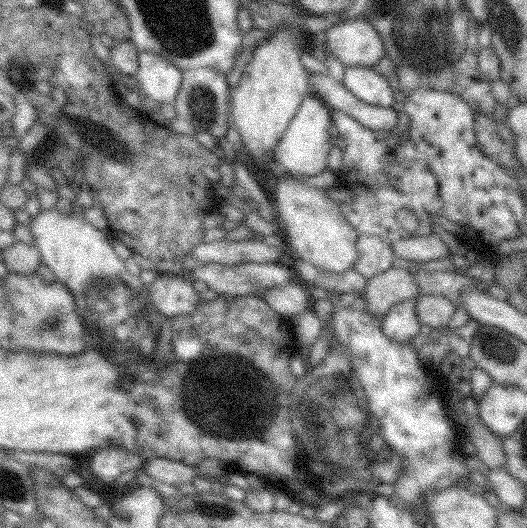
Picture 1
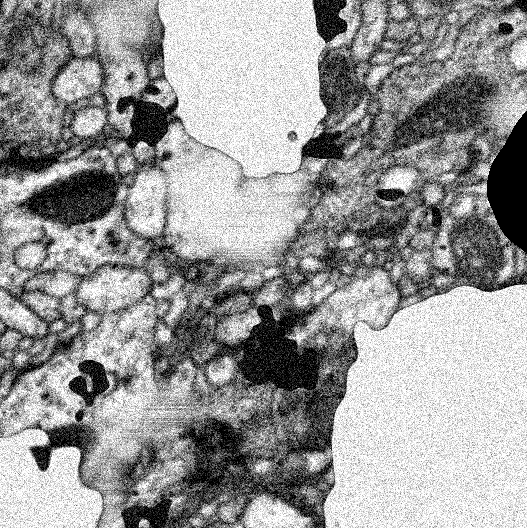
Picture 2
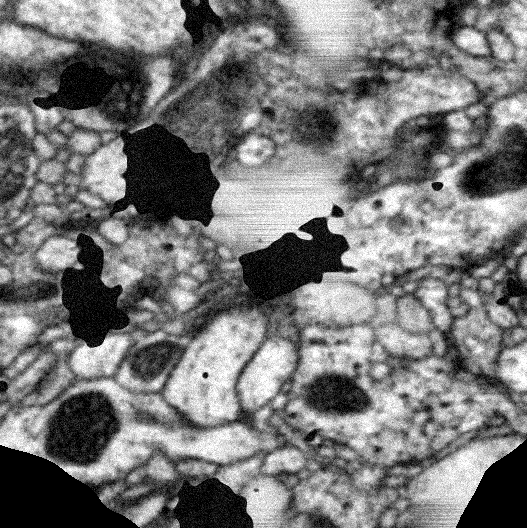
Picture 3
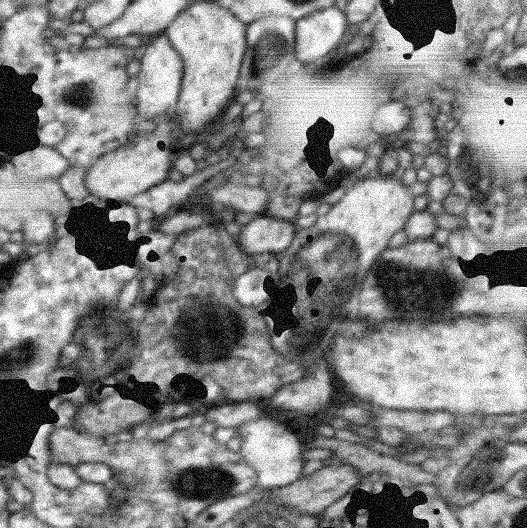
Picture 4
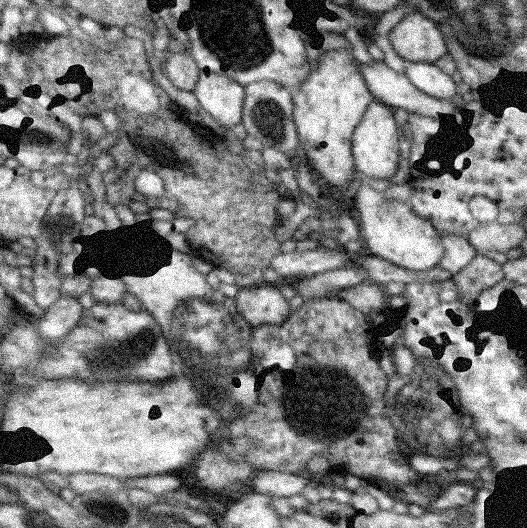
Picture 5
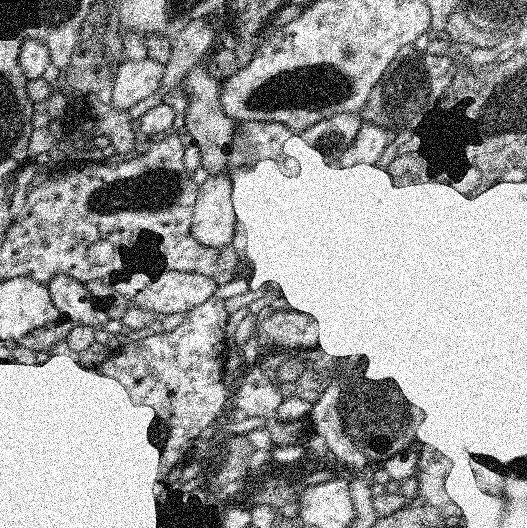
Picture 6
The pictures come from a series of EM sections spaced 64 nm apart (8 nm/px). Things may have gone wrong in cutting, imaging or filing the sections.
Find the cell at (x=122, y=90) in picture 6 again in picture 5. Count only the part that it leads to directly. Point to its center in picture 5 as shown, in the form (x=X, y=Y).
(x=415, y=39)

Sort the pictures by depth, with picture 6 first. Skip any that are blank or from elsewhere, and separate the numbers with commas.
6, 2, 3, 4, 5, 1

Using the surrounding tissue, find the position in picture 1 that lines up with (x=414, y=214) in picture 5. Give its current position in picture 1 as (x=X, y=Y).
(x=338, y=218)

